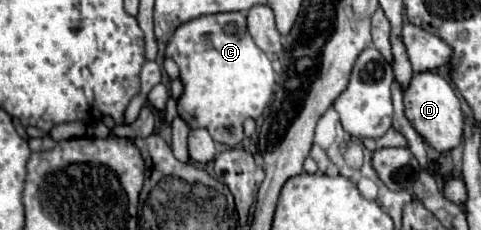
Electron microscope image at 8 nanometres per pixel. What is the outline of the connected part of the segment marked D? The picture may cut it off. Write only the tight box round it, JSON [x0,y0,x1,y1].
[403,72,463,152]

